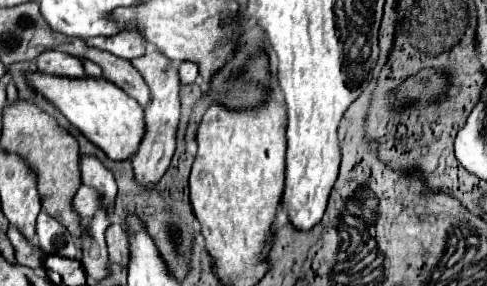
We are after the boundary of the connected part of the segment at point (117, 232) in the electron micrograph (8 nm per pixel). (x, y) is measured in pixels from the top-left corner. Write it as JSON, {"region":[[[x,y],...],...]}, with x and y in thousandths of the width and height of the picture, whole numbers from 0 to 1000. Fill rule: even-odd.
{"region":[[[228,783],[220,804],[220,867],[224,867],[224,909],[240,923],[261,923],[265,909],[265,832],[248,783]]]}

